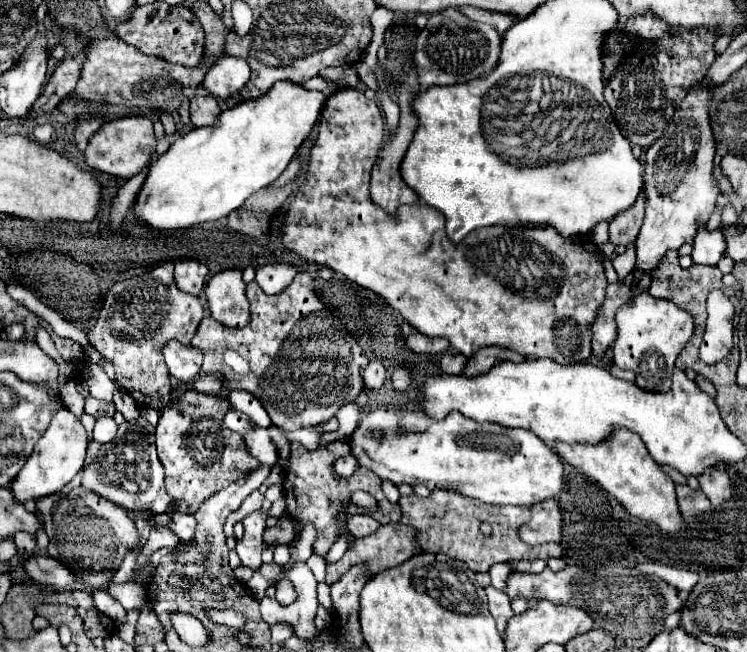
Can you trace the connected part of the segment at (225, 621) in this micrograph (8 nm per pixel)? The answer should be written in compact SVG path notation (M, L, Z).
M209 610L209 620L213 624L221 624L221 626L229 626L235 630L243 630L245 628L245 614L235 612L235 610Z

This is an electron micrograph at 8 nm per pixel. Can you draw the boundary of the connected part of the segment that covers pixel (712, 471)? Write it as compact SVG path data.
M723 466L703 470L703 474L699 476L699 488L705 492L713 506L719 506L721 502L727 502L731 498L731 482Z

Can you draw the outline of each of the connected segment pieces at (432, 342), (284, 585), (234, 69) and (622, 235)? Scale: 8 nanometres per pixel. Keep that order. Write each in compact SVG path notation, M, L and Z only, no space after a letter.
M403 324L401 330L403 330L403 338L405 338L407 346L413 352L419 352L419 354L443 354L445 350L449 350L447 338L427 338L427 336L419 334L417 330L413 330L409 324Z
M281 580L275 588L277 588L275 600L277 600L279 604L283 604L283 606L291 604L291 602L297 598L297 592L295 592L295 588L291 586L291 582L289 582L289 580Z
M223 56L205 74L203 86L213 96L229 98L229 96L237 94L249 82L249 76L251 76L251 68L243 58Z
M645 194L639 196L639 200L631 210L621 212L609 222L609 242L615 246L633 244L643 224L643 210L645 210Z

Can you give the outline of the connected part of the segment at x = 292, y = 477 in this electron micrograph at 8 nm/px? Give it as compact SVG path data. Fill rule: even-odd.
M291 442L291 458L289 458L289 472L285 472L283 478L283 488L285 488L285 500L287 500L287 512L293 520L301 522L301 526L305 522L313 522L317 528L317 540L313 544L315 554L319 556L327 556L329 548L333 546L335 538L337 538L337 528L335 528L335 514L339 504L343 504L345 500L349 500L349 494L353 490L363 490L369 492L371 496L375 496L377 502L383 500L383 492L381 492L381 478L339 478L333 472L333 460L339 456L339 446L345 444L331 444L331 448L321 446L315 452L305 450L299 442ZM329 458L333 458L329 462ZM367 482L367 484L363 484Z

